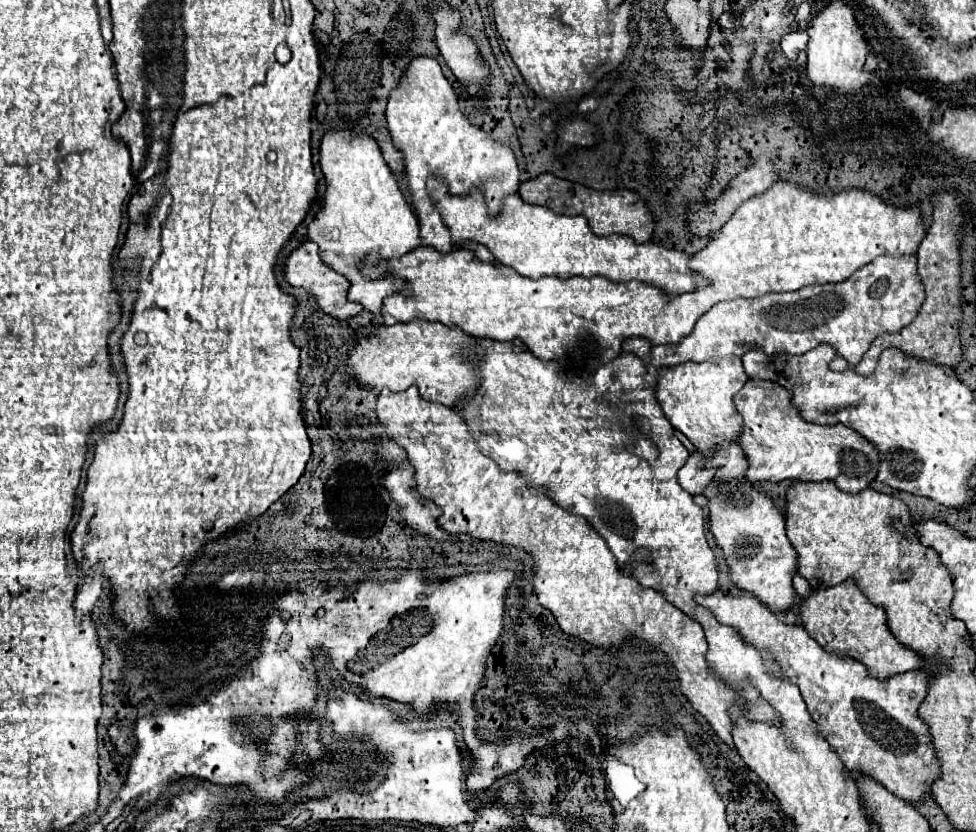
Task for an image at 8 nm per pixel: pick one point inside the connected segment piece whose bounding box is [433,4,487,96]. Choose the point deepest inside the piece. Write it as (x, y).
(460, 53)

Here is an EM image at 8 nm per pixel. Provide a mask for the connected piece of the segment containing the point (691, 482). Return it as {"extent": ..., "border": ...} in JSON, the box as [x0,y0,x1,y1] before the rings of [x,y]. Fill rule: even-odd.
{"extent":[677,452,715,494],"border":[[[693,452],[687,462],[679,468],[677,478],[683,490],[687,490],[689,494],[703,494],[707,488],[707,482],[711,482],[715,476],[715,468],[709,468],[703,462],[703,454],[701,452]]]}

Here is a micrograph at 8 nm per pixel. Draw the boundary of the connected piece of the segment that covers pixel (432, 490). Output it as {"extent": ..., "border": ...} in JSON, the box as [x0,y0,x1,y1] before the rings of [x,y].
{"extent":[375,386,737,746],"border":[[[411,386],[403,392],[381,390],[377,396],[375,414],[387,436],[391,436],[391,440],[407,452],[407,460],[415,468],[415,492],[441,508],[443,514],[439,516],[437,524],[445,532],[469,534],[473,538],[513,544],[527,550],[535,560],[535,580],[533,580],[535,594],[539,602],[555,614],[563,632],[579,636],[593,646],[611,646],[613,642],[619,642],[625,636],[637,636],[649,642],[651,646],[661,648],[673,662],[675,674],[681,682],[681,692],[689,698],[691,706],[707,718],[707,722],[715,728],[715,732],[721,736],[725,744],[733,746],[731,718],[727,714],[727,708],[737,698],[737,692],[723,684],[713,674],[713,670],[709,670],[705,662],[707,640],[699,622],[695,622],[685,612],[679,612],[679,608],[669,604],[663,592],[645,588],[633,576],[623,574],[617,568],[615,556],[607,548],[599,532],[595,532],[591,524],[587,524],[587,520],[583,520],[581,516],[575,516],[561,508],[559,504],[555,504],[547,488],[533,488],[533,484],[527,484],[527,478],[519,476],[519,472],[503,472],[495,464],[495,460],[483,456],[475,440],[471,438],[469,424],[461,418],[461,414],[455,408],[437,402],[425,402],[417,388]]]}

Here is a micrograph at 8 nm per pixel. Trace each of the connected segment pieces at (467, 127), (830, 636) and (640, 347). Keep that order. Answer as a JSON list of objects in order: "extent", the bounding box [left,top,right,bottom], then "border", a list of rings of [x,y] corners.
[{"extent":[387,58,517,266],"border":[[[415,58],[409,64],[403,82],[389,96],[387,130],[391,134],[395,148],[403,154],[405,160],[405,176],[411,194],[411,206],[419,218],[421,244],[433,246],[439,252],[465,248],[471,250],[475,258],[499,266],[495,256],[489,250],[485,250],[483,244],[451,240],[451,232],[427,190],[427,180],[433,176],[441,176],[441,180],[449,188],[449,194],[453,196],[467,196],[471,194],[471,190],[477,188],[485,198],[489,216],[499,216],[505,198],[517,192],[517,162],[507,144],[493,138],[481,126],[475,126],[465,118],[465,114],[459,110],[453,86],[443,76],[441,66],[435,58]]]},{"extent":[799,580,921,680],"border":[[[853,580],[825,590],[811,590],[799,602],[799,618],[807,632],[815,640],[819,640],[823,648],[859,660],[867,666],[869,676],[877,680],[887,680],[893,674],[915,670],[921,664],[921,658],[905,648],[901,642],[897,642],[895,636],[889,632],[885,610],[871,604]]]},{"extent":[623,338,651,360],"border":[[[631,338],[631,340],[625,340],[623,342],[623,350],[625,352],[633,352],[633,354],[641,356],[643,360],[647,360],[649,350],[651,350],[651,344],[647,340],[643,340],[643,338]]]}]

